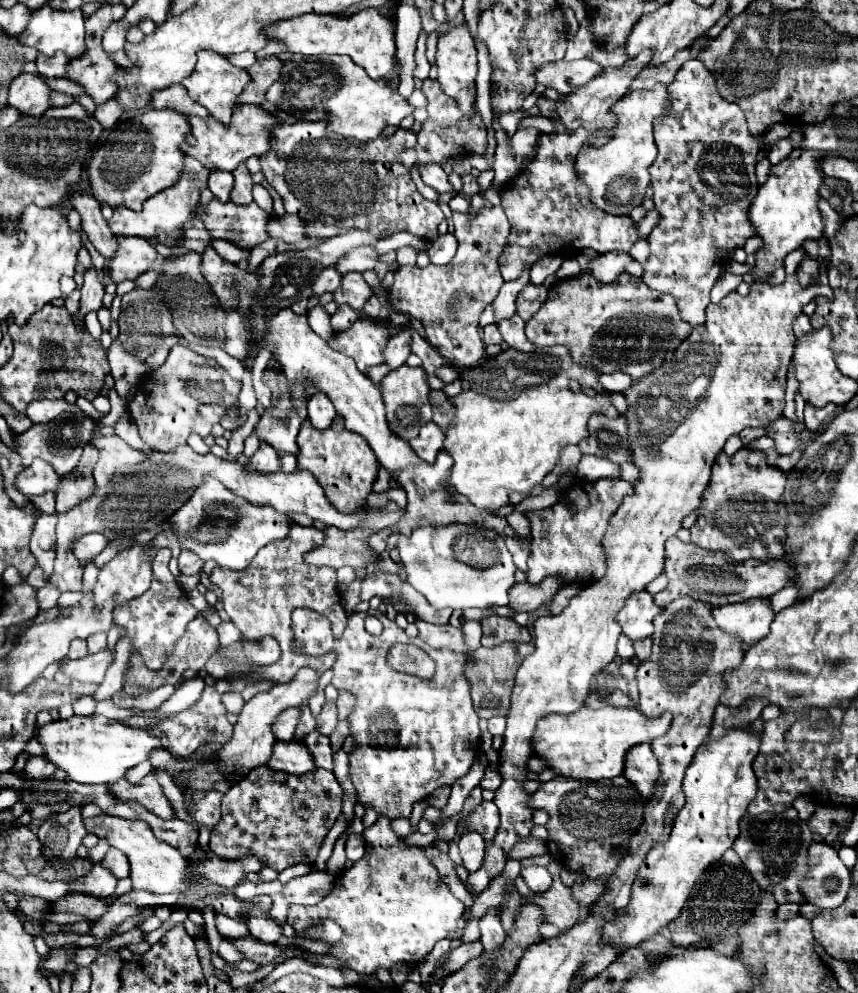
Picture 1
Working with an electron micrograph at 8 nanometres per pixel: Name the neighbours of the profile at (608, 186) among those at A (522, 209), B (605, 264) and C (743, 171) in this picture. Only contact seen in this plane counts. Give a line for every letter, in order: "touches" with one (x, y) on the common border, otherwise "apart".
A: touches (588, 195)
B: apart
C: touches (652, 134)

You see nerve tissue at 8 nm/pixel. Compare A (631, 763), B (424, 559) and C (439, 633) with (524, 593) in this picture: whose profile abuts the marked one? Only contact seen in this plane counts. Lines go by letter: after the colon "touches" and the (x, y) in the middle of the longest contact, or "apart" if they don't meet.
A: apart
B: touches (508, 594)
C: apart

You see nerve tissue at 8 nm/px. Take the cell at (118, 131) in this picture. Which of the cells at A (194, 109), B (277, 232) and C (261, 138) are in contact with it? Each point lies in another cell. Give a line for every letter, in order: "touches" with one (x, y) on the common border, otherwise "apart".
A: touches (169, 110)
B: apart
C: touches (186, 139)

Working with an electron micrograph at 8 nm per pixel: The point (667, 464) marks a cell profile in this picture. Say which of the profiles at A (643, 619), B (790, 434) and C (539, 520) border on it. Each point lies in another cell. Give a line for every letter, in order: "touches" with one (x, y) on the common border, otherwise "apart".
A: touches (623, 606)
B: touches (773, 420)
C: touches (602, 539)

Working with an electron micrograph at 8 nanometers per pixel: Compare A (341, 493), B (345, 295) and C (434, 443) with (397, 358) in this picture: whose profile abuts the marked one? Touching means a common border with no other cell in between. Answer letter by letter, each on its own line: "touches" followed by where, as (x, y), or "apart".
A: apart
B: apart
C: apart

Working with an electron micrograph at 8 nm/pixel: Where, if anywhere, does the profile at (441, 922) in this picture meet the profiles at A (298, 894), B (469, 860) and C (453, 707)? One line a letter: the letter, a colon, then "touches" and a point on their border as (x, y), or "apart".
A: touches (320, 901)
B: apart
C: touches (385, 818)

